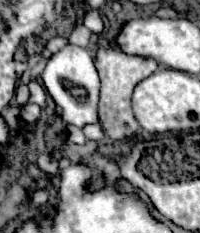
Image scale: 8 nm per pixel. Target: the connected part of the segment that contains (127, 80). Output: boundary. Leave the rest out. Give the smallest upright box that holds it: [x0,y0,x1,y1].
[96,46,158,140]

